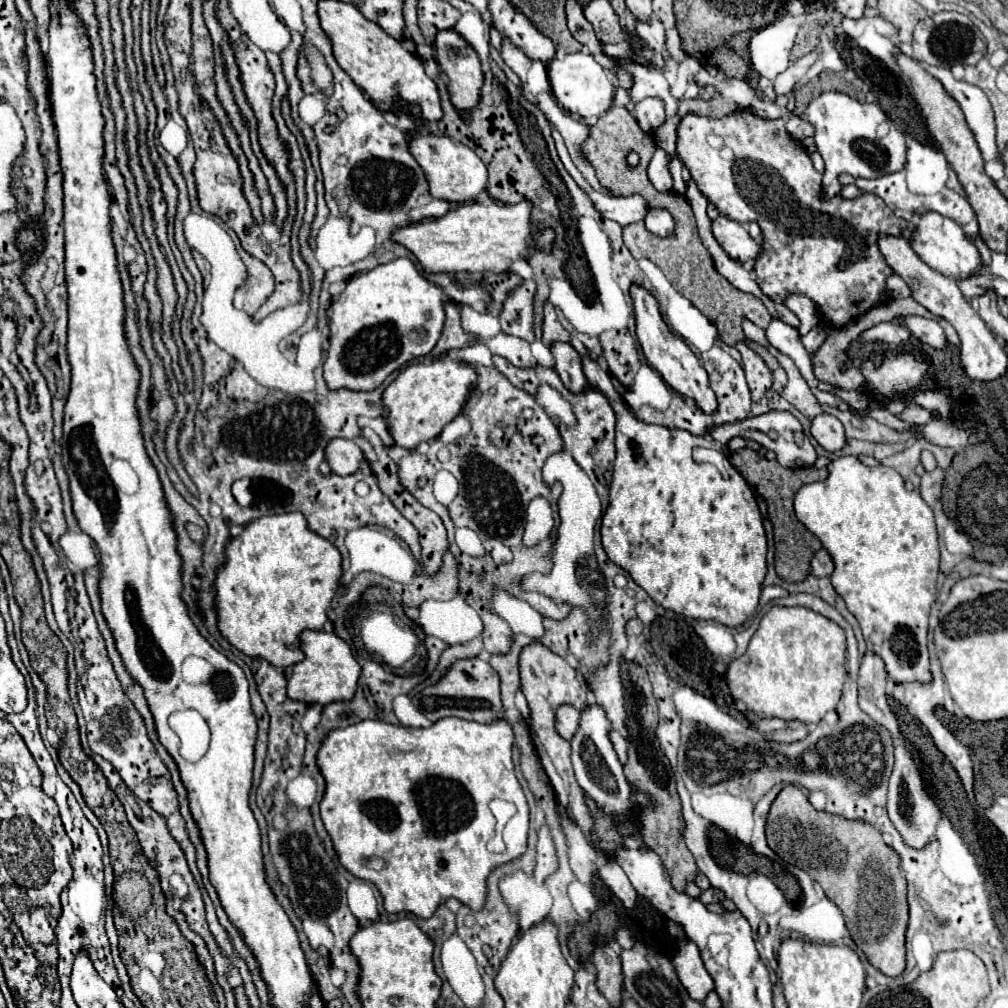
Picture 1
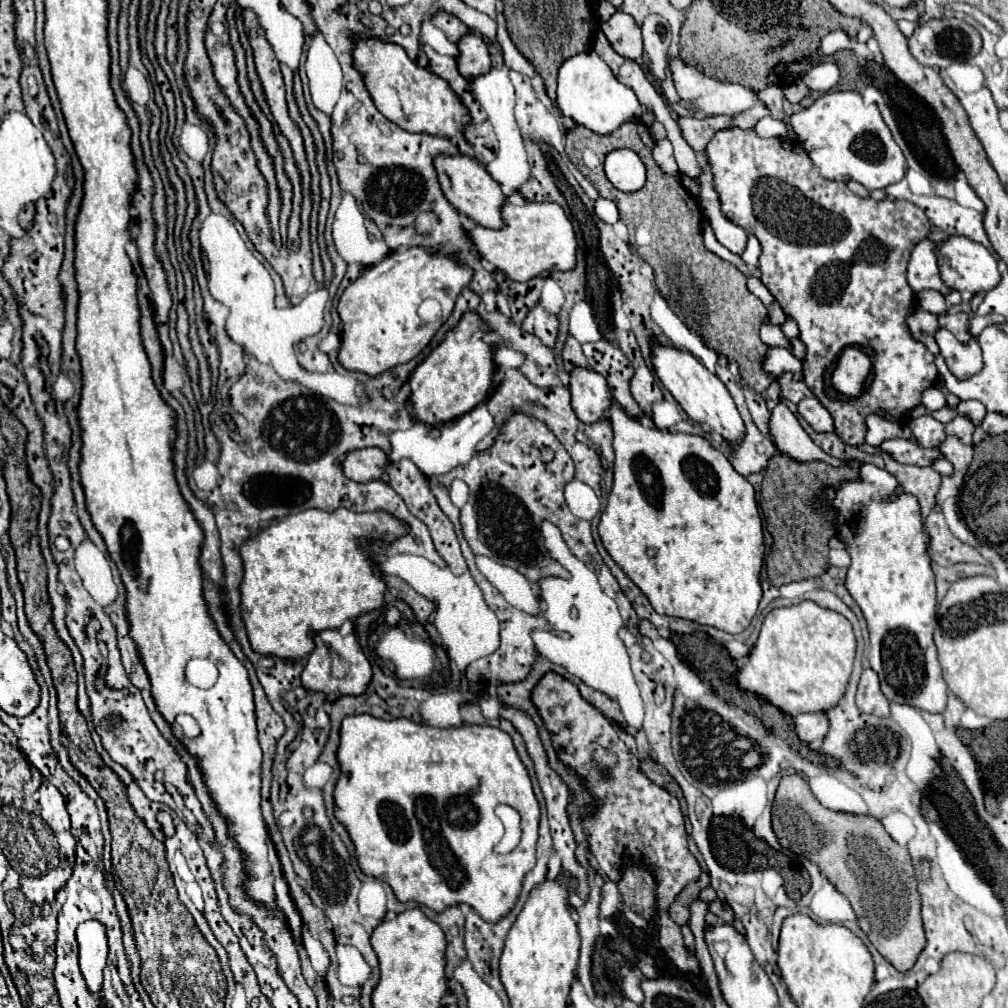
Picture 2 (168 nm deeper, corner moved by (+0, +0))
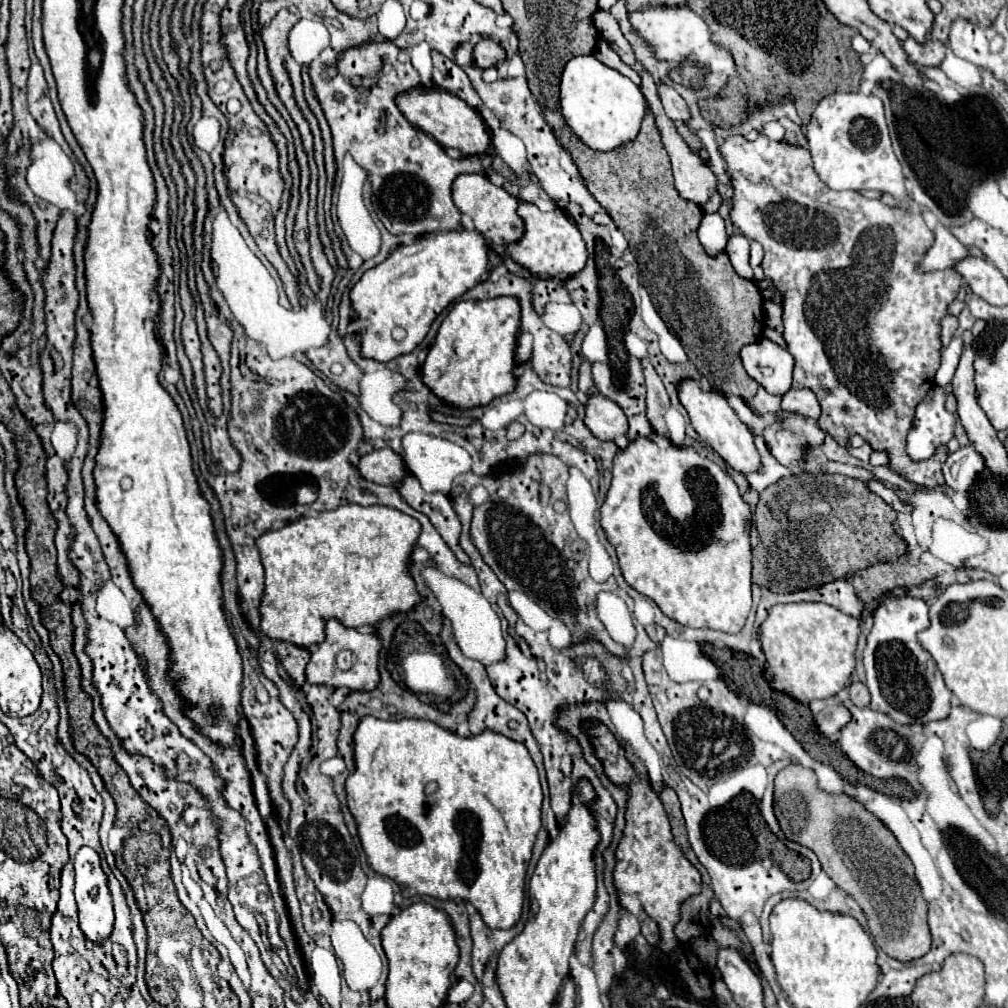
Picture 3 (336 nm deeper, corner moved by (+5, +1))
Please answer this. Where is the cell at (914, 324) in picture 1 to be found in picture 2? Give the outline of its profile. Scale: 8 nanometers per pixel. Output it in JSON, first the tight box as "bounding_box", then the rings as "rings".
{"bounding_box":[936,329,982,381],"rings":[[[940,329],[936,333],[936,343],[940,345],[940,351],[948,363],[948,369],[952,375],[960,381],[980,373],[982,369],[982,349],[974,337],[968,339],[968,343],[960,343],[950,331]]]}

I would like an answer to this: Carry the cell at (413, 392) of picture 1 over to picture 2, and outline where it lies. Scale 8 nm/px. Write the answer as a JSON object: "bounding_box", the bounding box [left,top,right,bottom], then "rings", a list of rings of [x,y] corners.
{"bounding_box":[410,311,494,425],"rings":[[[466,311],[458,325],[450,329],[444,341],[428,355],[428,359],[416,367],[410,377],[410,401],[416,411],[416,421],[438,425],[450,419],[458,419],[484,403],[494,389],[494,345],[484,341],[488,327],[476,311]]]}

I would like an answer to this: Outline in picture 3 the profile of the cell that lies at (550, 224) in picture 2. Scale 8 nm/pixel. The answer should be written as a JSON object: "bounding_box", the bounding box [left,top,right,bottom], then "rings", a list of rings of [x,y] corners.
{"bounding_box":[505,202,587,278],"rings":[[[519,202],[517,214],[523,218],[525,230],[519,240],[509,242],[505,246],[505,256],[509,256],[513,262],[521,264],[535,276],[541,276],[541,274],[549,274],[551,278],[563,276],[563,274],[573,276],[585,268],[585,262],[587,262],[585,240],[577,230],[577,226],[559,208],[551,212],[541,212],[535,204]]]}

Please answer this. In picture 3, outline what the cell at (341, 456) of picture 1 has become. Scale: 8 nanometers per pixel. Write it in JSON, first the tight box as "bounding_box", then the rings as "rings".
{"bounding_box":[357,448,405,484],"rings":[[[391,448],[373,450],[359,458],[357,470],[361,478],[375,484],[397,484],[405,476],[405,464]]]}

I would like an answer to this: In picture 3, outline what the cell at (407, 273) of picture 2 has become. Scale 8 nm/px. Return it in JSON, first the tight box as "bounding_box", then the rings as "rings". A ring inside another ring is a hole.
{"bounding_box":[349,232,489,362],"rings":[[[437,232],[431,238],[423,238],[407,246],[397,246],[381,264],[369,268],[349,292],[353,312],[359,320],[367,322],[367,326],[359,330],[361,356],[377,362],[391,362],[403,354],[413,352],[427,336],[431,322],[441,314],[441,310],[447,308],[455,298],[463,296],[469,288],[473,288],[477,284],[477,278],[487,272],[487,250],[489,246],[479,232]],[[395,328],[403,328],[403,338],[393,338]]]}

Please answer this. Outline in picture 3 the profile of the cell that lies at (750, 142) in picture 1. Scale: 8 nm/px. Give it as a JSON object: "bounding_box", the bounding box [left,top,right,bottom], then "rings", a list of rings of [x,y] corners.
{"bounding_box":[719,134,961,486],"rings":[[[759,134],[759,138],[755,142],[747,140],[745,136],[729,136],[719,146],[719,150],[723,154],[723,160],[727,162],[727,172],[731,176],[731,186],[733,186],[731,222],[747,238],[757,240],[765,250],[765,256],[763,256],[763,262],[761,262],[765,278],[769,278],[775,284],[775,288],[781,290],[781,294],[783,294],[783,326],[785,326],[783,338],[787,342],[787,350],[795,358],[793,388],[809,388],[809,390],[815,392],[815,396],[817,396],[817,400],[821,404],[819,428],[823,432],[827,432],[829,436],[833,436],[835,442],[839,446],[843,446],[843,448],[849,446],[849,438],[853,434],[859,434],[863,440],[867,440],[873,446],[873,450],[887,450],[889,458],[891,458],[891,470],[905,476],[909,482],[915,482],[915,484],[921,484],[921,486],[945,484],[943,474],[941,474],[941,464],[947,458],[947,448],[945,446],[939,448],[939,452],[935,452],[935,456],[931,456],[923,464],[913,464],[905,454],[905,436],[907,436],[907,432],[911,428],[911,418],[915,414],[915,406],[935,386],[935,370],[939,368],[939,348],[941,348],[941,344],[939,344],[939,320],[943,316],[947,316],[947,306],[955,300],[957,290],[961,288],[961,276],[953,268],[939,270],[939,272],[929,272],[929,274],[917,272],[917,268],[915,268],[917,262],[921,260],[923,252],[933,244],[933,232],[927,228],[921,214],[907,212],[907,210],[903,210],[899,206],[891,208],[891,206],[883,204],[881,200],[867,200],[855,190],[837,192],[837,190],[827,188],[827,184],[823,184],[819,180],[819,176],[815,174],[813,164],[811,164],[811,154],[807,152],[807,148],[791,146],[787,142],[773,142],[763,134]]]}

